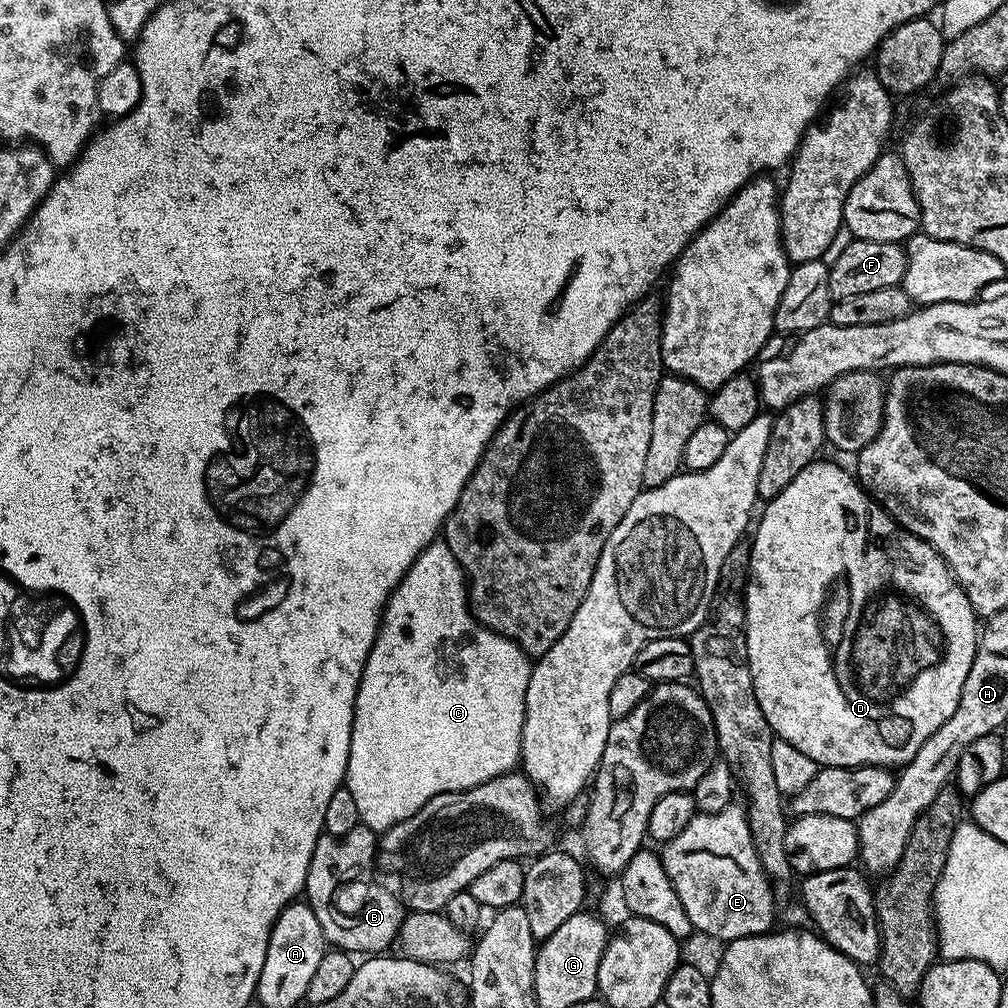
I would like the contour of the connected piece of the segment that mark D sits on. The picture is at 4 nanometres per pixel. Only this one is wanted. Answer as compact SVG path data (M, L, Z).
M817 458L782 490L773 500L763 505L760 521L755 521L756 537L750 540L752 553L748 559L748 584L744 587L744 633L748 665L754 682L754 694L766 722L779 739L790 742L790 746L810 754L818 766L826 768L879 768L899 769L909 764L918 754L918 746L954 714L962 698L962 685L966 674L970 674L972 659L978 643L978 617L970 606L970 598L962 586L952 577L948 563L912 532L900 527L867 492L860 486L851 471L831 464L825 458Z

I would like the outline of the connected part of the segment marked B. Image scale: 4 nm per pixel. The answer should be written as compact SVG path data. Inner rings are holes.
M363 826L350 830L345 836L321 835L310 862L310 870L306 874L304 892L306 902L314 910L318 918L318 926L322 926L324 939L329 945L349 954L384 954L388 948L397 943L400 928L404 924L406 909L397 893L386 885L380 884L378 873L378 836Z

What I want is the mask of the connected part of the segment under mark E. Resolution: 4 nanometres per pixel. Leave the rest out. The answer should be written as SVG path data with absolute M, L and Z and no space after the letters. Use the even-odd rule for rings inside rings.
M739 803L727 804L717 812L700 812L659 853L693 929L721 942L763 936L773 927L772 919L778 911L776 899L772 897L772 882L758 862L748 833L748 809Z

